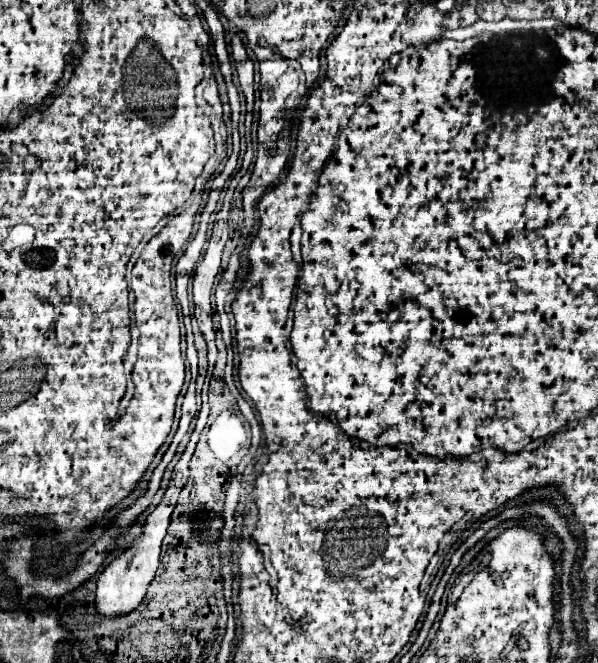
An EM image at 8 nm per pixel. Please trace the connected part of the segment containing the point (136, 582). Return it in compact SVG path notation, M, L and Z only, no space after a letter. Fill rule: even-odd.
M204 402L202 408L200 408L200 414L198 414L198 424L196 424L196 428L192 432L192 438L190 438L190 442L188 442L182 458L178 460L178 464L176 464L176 468L172 472L172 478L168 482L168 488L166 488L160 504L154 508L152 514L148 514L146 522L142 524L142 534L126 550L122 550L100 572L98 582L96 582L96 608L98 608L100 614L104 614L104 616L120 616L120 614L126 614L126 612L134 610L142 602L142 598L146 594L146 588L152 582L152 578L156 574L156 568L160 564L160 546L162 546L162 540L164 540L168 524L170 524L170 514L172 514L172 510L176 506L180 490L184 488L184 484L188 480L188 460L190 460L190 456L194 452L194 446L198 442L198 436L200 436L202 428L206 426L206 420L208 420L208 404Z

